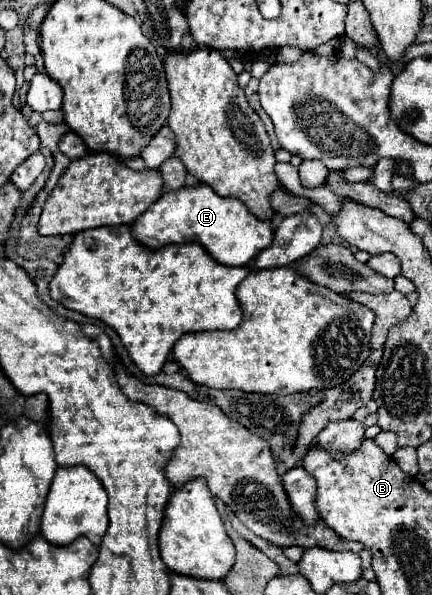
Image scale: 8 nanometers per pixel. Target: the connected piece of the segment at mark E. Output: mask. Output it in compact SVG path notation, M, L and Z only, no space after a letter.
M199 183L199 185L185 185L177 191L165 191L131 227L131 231L135 233L135 239L143 239L145 247L151 249L159 249L161 245L169 245L169 243L187 243L187 241L197 241L201 243L209 255L213 259L217 259L223 265L249 265L249 261L253 261L263 249L271 247L273 237L275 237L275 229L271 225L269 219L257 219L239 199L233 197L221 197L217 195L209 185Z

